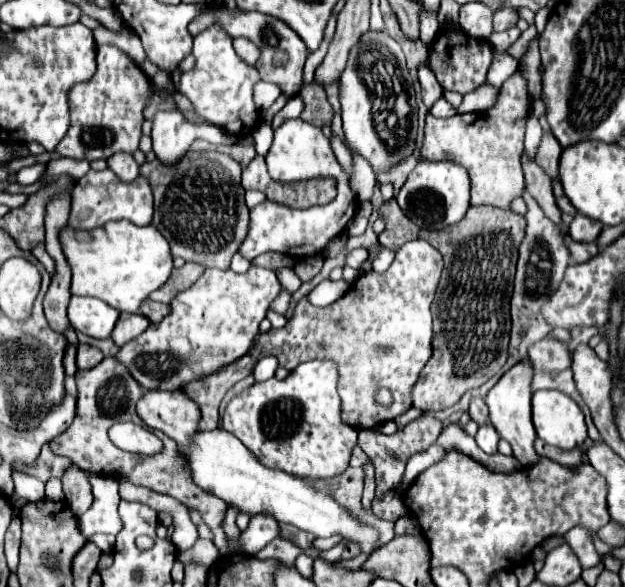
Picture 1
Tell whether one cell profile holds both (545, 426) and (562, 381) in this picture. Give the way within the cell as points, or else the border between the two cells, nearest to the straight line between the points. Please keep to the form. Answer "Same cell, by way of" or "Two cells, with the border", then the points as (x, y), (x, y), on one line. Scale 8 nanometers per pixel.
Two cells, with the border (533, 391), (541, 389), (559, 390), (574, 400), (580, 407)

